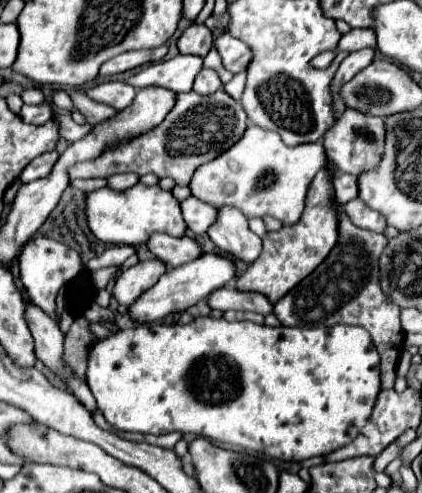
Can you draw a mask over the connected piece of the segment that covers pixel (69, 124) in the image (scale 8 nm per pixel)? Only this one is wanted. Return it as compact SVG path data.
M53 113L53 119L59 121L59 135L67 141L79 141L81 137L87 135L87 129L91 129L89 123L85 125L77 125L73 119L71 119L71 113Z

